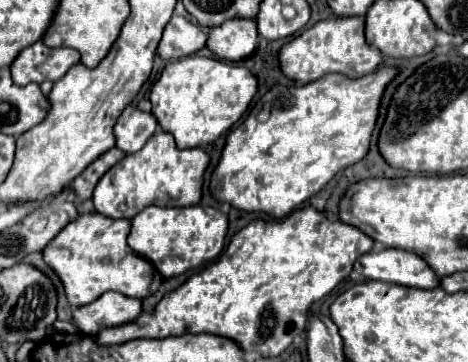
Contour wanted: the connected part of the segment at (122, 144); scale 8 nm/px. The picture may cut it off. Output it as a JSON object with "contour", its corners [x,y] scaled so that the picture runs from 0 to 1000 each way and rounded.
{"contour":[[[274,290],[252,323],[252,340],[244,345],[248,406],[269,428],[291,423],[333,367],[333,356],[338,334],[325,312],[303,312],[286,290]]]}

